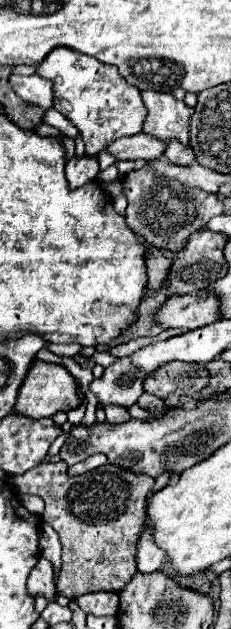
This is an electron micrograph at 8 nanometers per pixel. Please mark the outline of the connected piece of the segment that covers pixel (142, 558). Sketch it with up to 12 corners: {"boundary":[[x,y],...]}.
{"boundary":[[149,526],[137,540],[139,572],[167,566],[167,554],[155,544]]}

